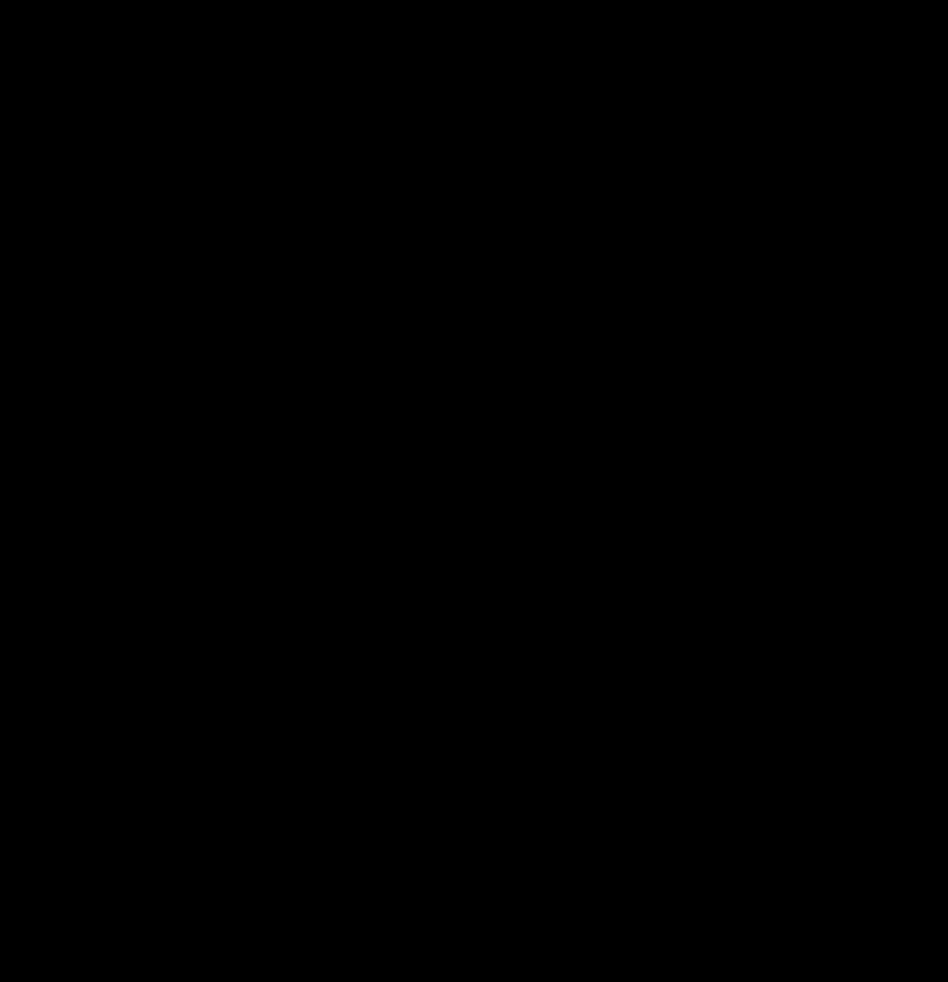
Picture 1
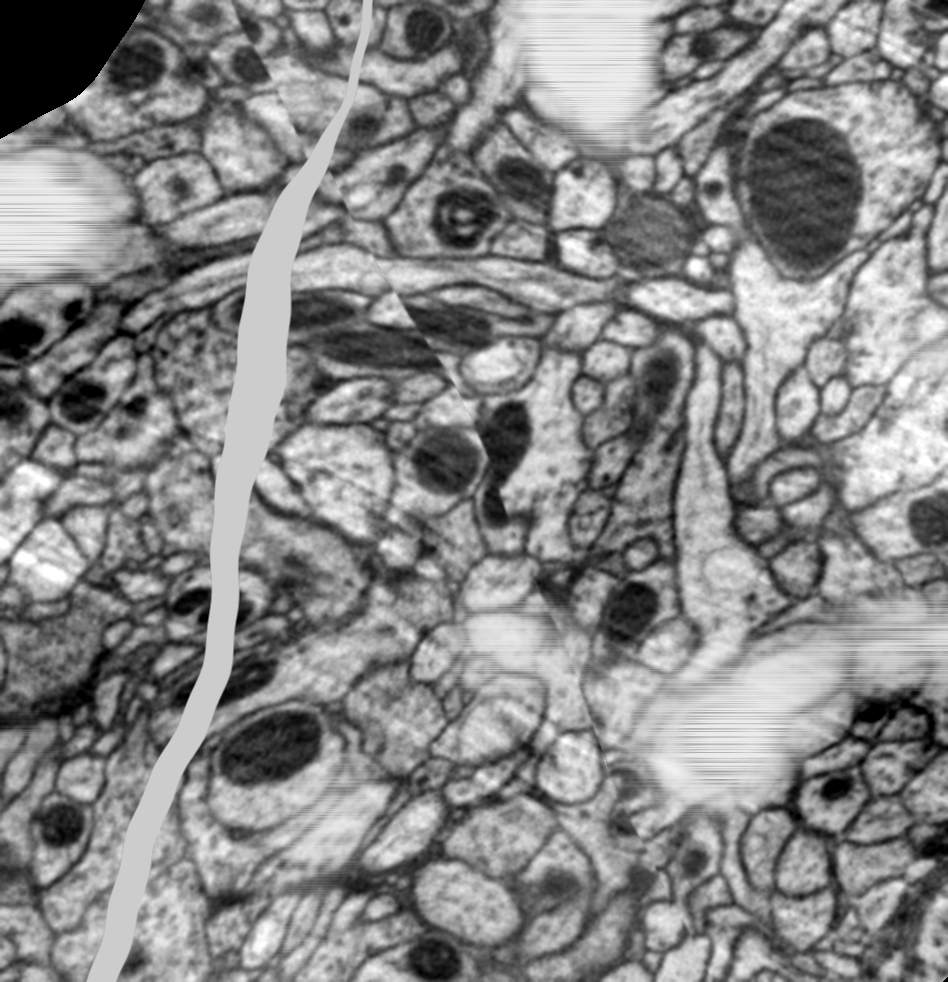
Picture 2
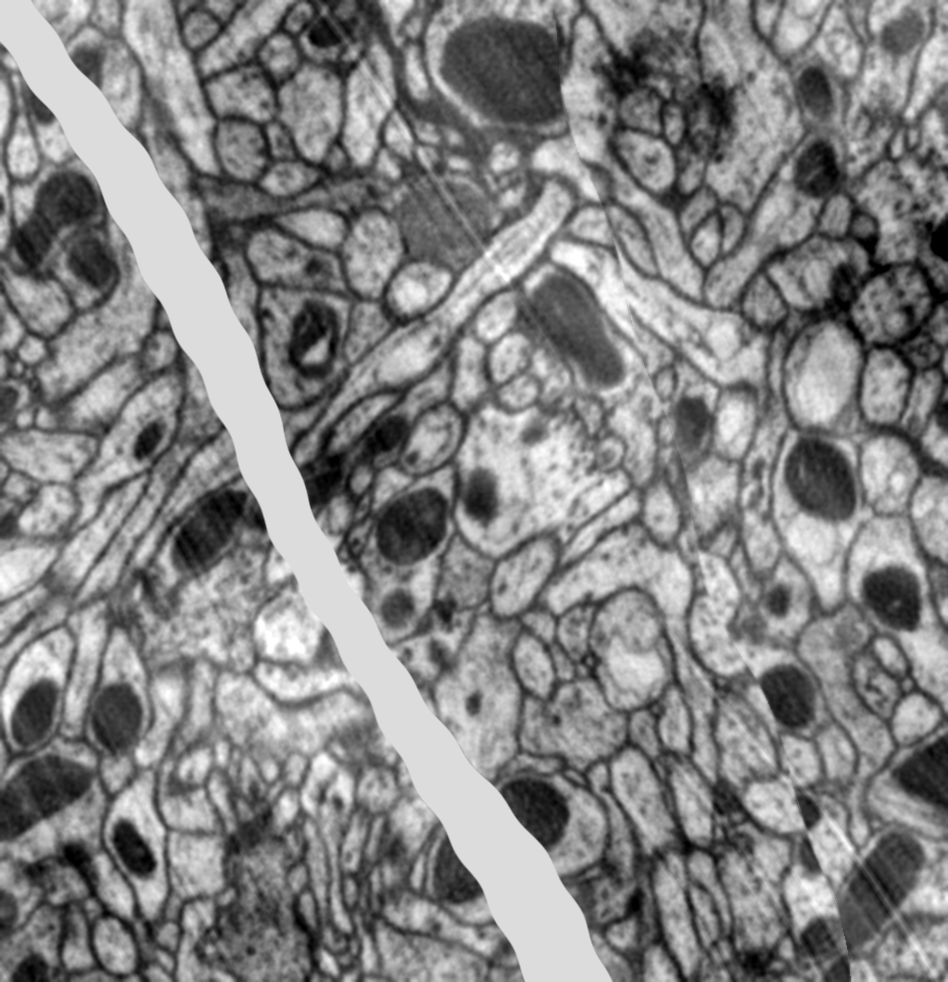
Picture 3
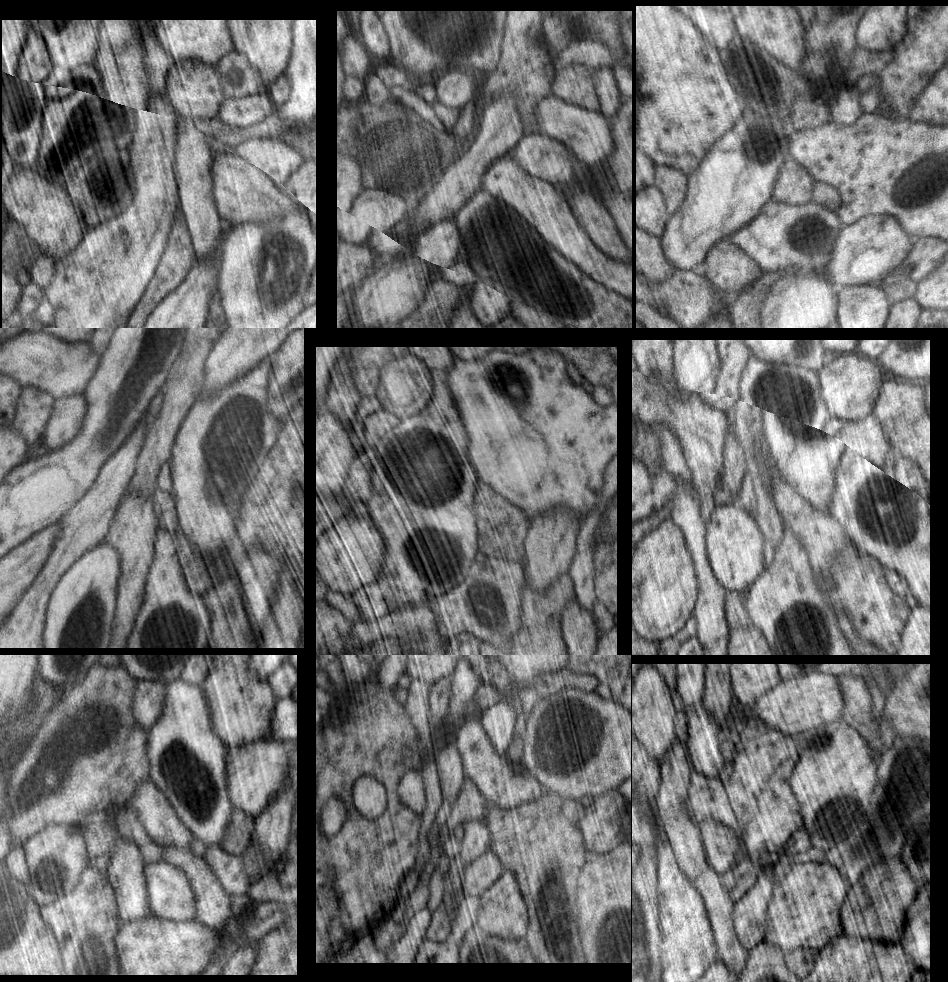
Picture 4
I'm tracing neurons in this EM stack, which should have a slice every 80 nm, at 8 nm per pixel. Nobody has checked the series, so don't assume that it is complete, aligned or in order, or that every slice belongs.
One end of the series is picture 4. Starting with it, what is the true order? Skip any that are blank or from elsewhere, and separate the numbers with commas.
4, 3, 2

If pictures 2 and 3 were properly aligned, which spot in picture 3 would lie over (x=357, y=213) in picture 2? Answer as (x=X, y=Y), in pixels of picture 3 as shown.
(x=207, y=443)

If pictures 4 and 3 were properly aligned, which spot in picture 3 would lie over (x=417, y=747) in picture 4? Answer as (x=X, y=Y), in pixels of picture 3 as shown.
(x=313, y=874)

